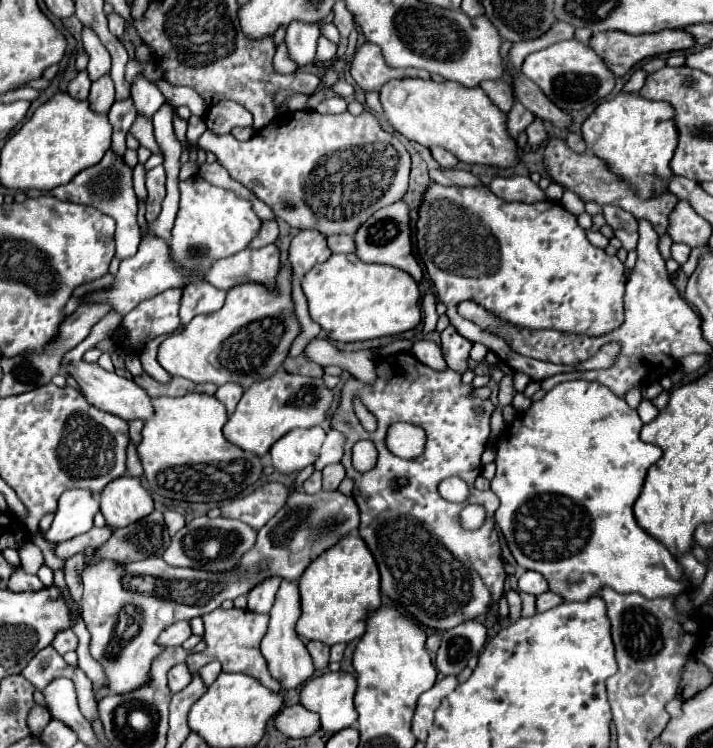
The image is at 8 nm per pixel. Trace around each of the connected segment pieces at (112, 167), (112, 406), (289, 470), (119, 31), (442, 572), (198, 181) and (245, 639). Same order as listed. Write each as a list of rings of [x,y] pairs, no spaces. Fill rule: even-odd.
[[[111,150],[103,156],[103,160],[91,168],[85,168],[79,172],[69,184],[57,186],[49,192],[43,190],[29,190],[27,196],[41,196],[41,194],[55,194],[59,200],[69,200],[69,202],[79,202],[79,204],[97,204],[97,208],[103,214],[109,214],[117,222],[115,230],[115,242],[117,242],[117,258],[123,260],[137,252],[137,246],[141,242],[141,232],[137,226],[137,196],[133,192],[133,182],[131,182],[131,170],[125,166],[123,158],[115,156]]]
[[[73,362],[73,368],[69,370],[69,374],[75,378],[75,382],[79,384],[83,396],[87,398],[87,402],[91,406],[97,406],[99,410],[105,410],[109,414],[117,414],[119,418],[131,422],[131,420],[149,420],[153,416],[153,404],[149,394],[139,388],[133,380],[121,378],[115,372],[107,372],[103,370],[99,364],[87,364],[87,362]]]
[[[321,426],[291,430],[289,434],[285,434],[285,438],[277,440],[269,452],[273,468],[281,474],[293,474],[309,464],[315,464],[323,442],[325,430]]]
[[[111,12],[107,18],[109,18],[109,30],[111,30],[117,38],[121,38],[121,36],[125,34],[125,24],[123,24],[123,18],[121,18],[119,14],[115,14],[115,12]]]
[[[411,352],[379,360],[377,374],[379,378],[371,386],[351,378],[343,386],[341,406],[333,412],[331,420],[333,428],[347,436],[341,462],[347,476],[355,478],[353,498],[361,510],[359,536],[375,556],[381,572],[381,592],[395,608],[423,628],[445,632],[459,622],[485,614],[491,598],[497,602],[505,590],[507,574],[501,566],[499,538],[493,520],[499,500],[493,492],[481,492],[473,486],[475,478],[481,474],[481,454],[489,438],[489,418],[495,406],[471,398],[469,392],[473,386],[465,386],[461,374],[427,368],[417,362]],[[355,396],[359,396],[365,408],[375,414],[379,422],[375,432],[367,432],[359,424],[353,412]],[[477,408],[481,408],[481,412],[477,412]],[[393,422],[419,424],[427,432],[425,452],[419,458],[403,460],[387,450],[385,434]],[[359,440],[373,440],[379,450],[375,468],[363,474],[351,464],[351,448]],[[451,476],[459,476],[469,484],[467,502],[455,504],[441,498],[437,486]],[[465,504],[485,506],[487,520],[481,530],[467,532],[461,528],[459,510]]]
[[[187,178],[179,184],[181,202],[171,236],[171,254],[177,262],[215,262],[249,246],[257,234],[261,220],[253,212],[251,202],[235,196],[231,190],[217,188],[203,178]]]
[[[217,608],[213,612],[205,614],[203,622],[205,622],[203,640],[207,642],[207,648],[199,654],[187,654],[185,664],[189,666],[191,672],[197,672],[207,662],[217,660],[217,662],[221,662],[225,672],[245,672],[245,674],[257,678],[269,690],[273,690],[273,692],[281,690],[281,684],[277,684],[277,680],[269,674],[265,658],[259,650],[263,634],[267,632],[267,614],[257,614],[251,610],[239,610],[239,608],[231,608],[231,610]]]

